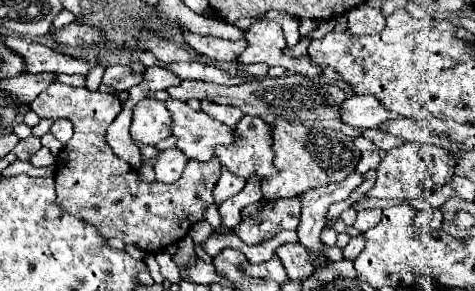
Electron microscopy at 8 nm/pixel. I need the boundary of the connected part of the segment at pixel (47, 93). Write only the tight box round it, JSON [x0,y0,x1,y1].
[30,82,222,252]

